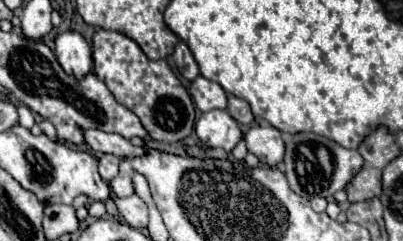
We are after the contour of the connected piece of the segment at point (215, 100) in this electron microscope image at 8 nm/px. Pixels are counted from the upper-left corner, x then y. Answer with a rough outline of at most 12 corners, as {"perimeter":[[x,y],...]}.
{"perimeter":[[202,75],[190,85],[200,111],[226,109],[226,91]]}

